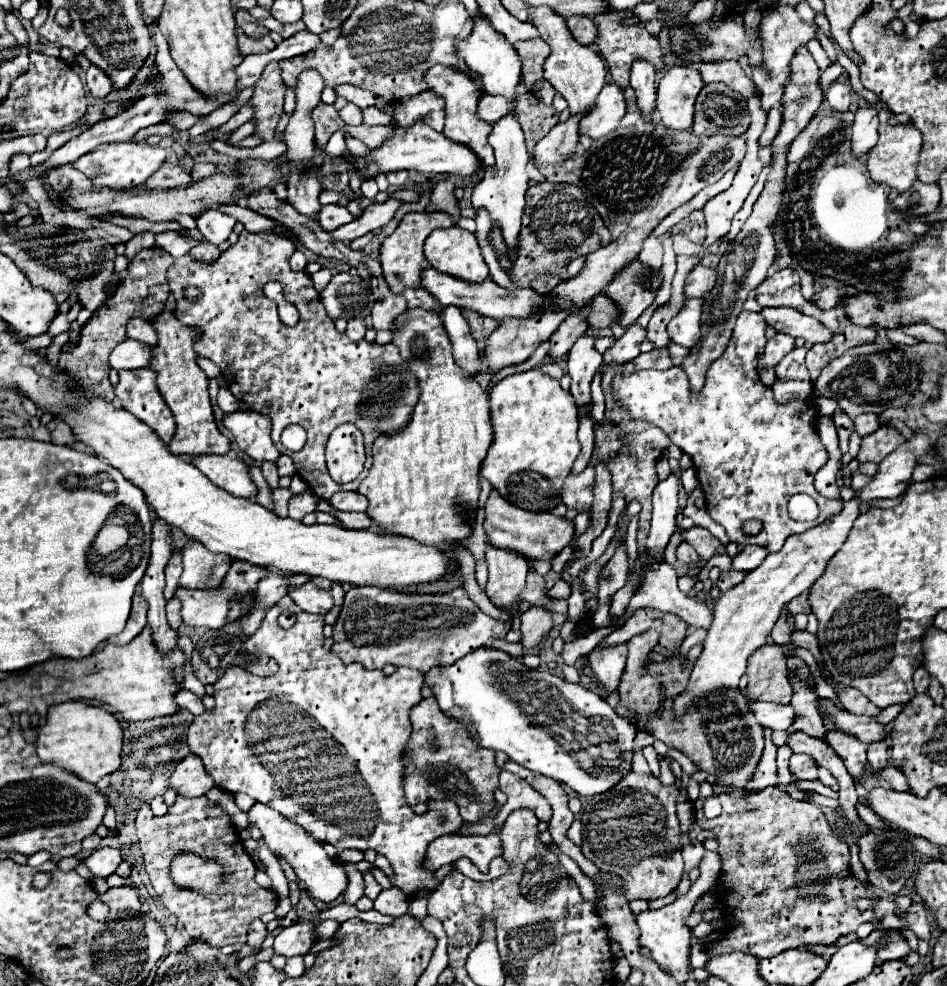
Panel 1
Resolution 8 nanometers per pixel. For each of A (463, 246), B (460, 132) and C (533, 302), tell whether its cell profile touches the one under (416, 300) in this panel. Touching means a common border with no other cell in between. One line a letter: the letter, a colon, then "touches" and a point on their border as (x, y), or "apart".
A: apart
B: apart
C: touches (433, 295)

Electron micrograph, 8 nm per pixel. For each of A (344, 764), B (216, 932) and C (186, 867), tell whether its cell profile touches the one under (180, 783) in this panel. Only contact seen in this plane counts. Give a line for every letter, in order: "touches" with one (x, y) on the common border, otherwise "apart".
A: touches (204, 766)
B: touches (191, 797)
C: apart

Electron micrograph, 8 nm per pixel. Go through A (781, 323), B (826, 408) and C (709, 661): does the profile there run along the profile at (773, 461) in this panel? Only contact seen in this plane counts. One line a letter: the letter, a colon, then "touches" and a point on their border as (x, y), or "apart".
A: touches (764, 318)
B: touches (816, 407)
C: touches (807, 529)

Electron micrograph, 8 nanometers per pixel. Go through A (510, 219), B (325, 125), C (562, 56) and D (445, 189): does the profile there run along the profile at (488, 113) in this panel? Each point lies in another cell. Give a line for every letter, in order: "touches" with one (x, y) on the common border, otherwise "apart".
A: touches (501, 117)
B: apart
C: apart
D: apart

